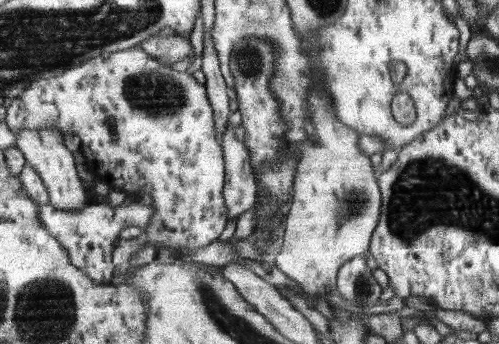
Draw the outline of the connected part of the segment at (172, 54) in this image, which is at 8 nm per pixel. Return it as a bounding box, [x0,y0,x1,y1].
[140,36,192,65]

